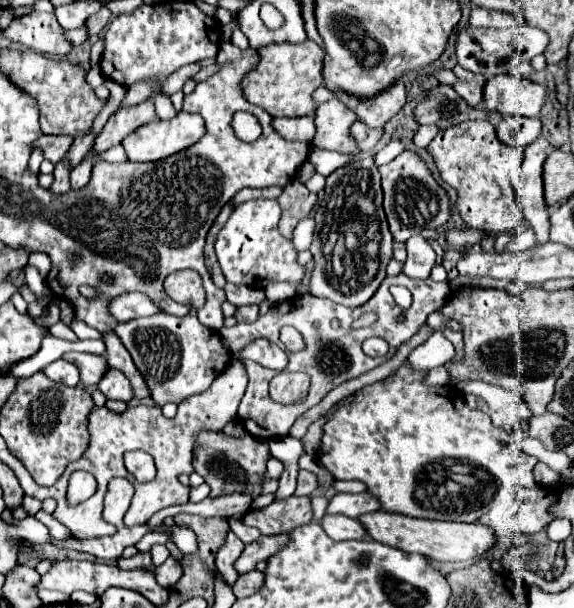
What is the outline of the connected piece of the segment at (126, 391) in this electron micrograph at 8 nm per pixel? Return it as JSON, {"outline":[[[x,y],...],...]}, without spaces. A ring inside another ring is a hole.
{"outline":[[[109,368],[109,374],[105,374],[105,378],[99,382],[97,388],[105,394],[107,400],[123,400],[123,402],[133,400],[133,388],[129,380],[115,368]]]}

